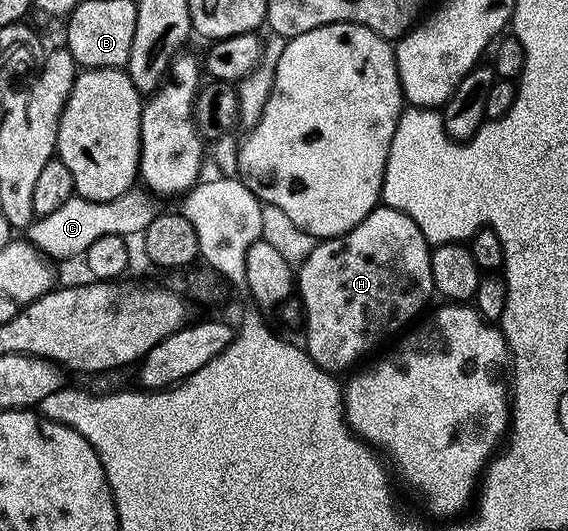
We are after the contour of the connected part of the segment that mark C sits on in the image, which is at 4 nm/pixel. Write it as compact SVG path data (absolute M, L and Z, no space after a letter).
M128 190L118 199L108 201L88 201L74 195L53 214L33 220L26 230L27 240L46 257L55 260L83 256L90 244L102 235L120 235L125 239L130 235L139 236L156 217L158 207L155 207L155 200L147 192L137 191Z

